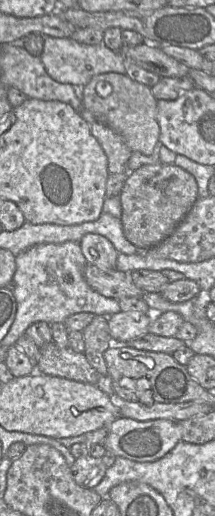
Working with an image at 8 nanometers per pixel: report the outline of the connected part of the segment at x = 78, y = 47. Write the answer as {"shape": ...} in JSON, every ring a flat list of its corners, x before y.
{"shape":[[43,35,44,46,39,56,47,74,55,81,70,84,73,87,83,87,94,76,103,73,125,74,123,57,119,52,112,51,102,42,97,45,85,45,71,38,55,38]]}

